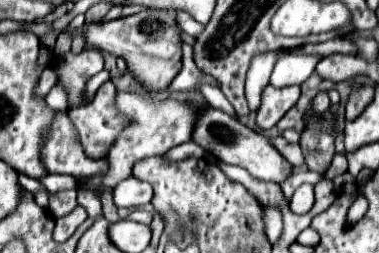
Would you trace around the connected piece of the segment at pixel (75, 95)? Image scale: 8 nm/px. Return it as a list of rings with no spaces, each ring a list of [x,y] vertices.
[[[86,46],[82,54],[64,54],[56,62],[56,76],[58,84],[66,86],[70,92],[70,108],[86,104],[84,100],[84,84],[90,76],[94,76],[104,69],[104,58],[100,50]]]

